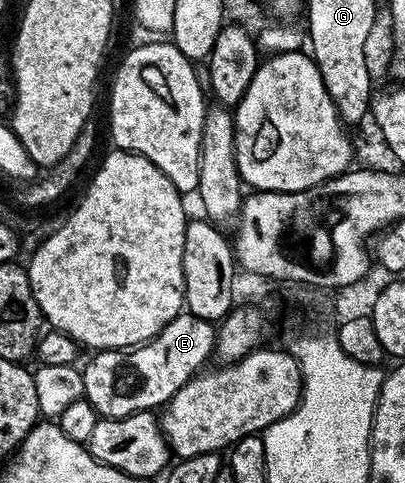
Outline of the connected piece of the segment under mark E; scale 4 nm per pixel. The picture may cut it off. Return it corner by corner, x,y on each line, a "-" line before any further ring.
181,311
160,334
134,348
108,348
98,350
81,369
84,399
102,418
124,418
137,412
149,412
165,406
170,399
203,371
209,356
216,352
216,328
204,318
196,318

